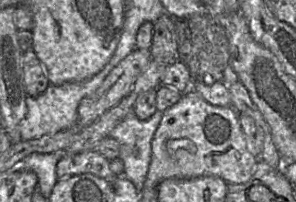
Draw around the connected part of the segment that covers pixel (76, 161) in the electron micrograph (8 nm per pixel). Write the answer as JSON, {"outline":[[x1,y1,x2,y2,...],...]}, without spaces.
{"outline":[[95,150,78,154,63,153,56,167,58,179,90,173,107,181,118,176,110,169,110,160]]}

